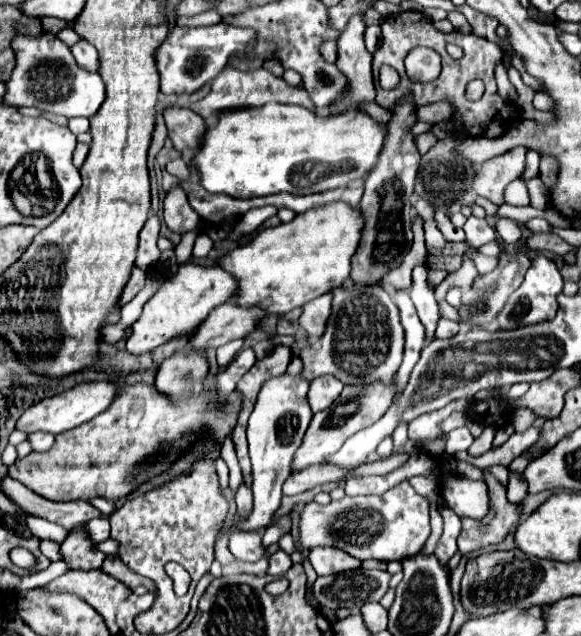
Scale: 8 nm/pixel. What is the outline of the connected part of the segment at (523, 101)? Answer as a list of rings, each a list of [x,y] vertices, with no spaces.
[[[513,66],[509,68],[509,80],[517,88],[517,94],[519,94],[517,108],[519,108],[519,112],[524,118],[536,119],[541,122],[551,122],[553,120],[554,116],[550,112],[541,112],[533,108],[532,101],[533,96],[535,96],[535,90],[521,82],[521,76]]]

